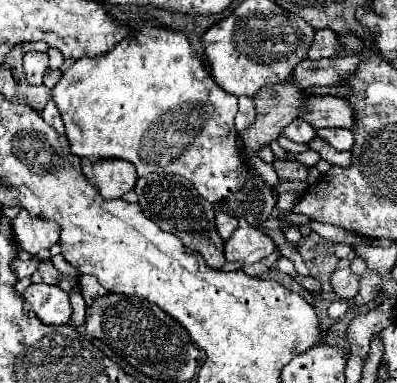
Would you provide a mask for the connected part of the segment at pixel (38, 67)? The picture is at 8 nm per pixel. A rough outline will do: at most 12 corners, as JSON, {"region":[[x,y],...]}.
{"region":[[27,52],[23,68],[27,82],[43,84],[49,70],[45,52]]}

